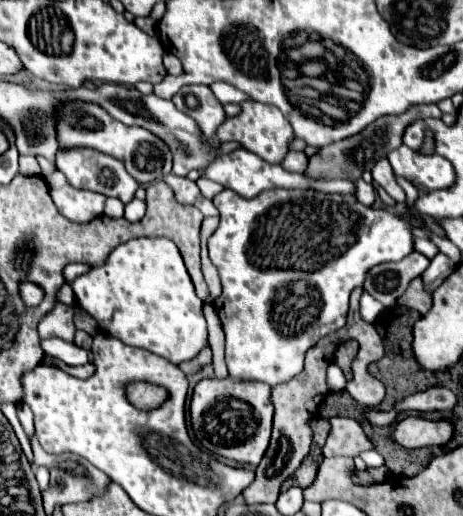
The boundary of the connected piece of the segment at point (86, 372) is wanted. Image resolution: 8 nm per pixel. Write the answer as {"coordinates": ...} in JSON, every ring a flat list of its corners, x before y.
{"coordinates":[[54,358,54,362,64,372,81,379,87,379,91,377,95,372,95,365,93,362,89,362,83,366,68,366,61,360]]}

